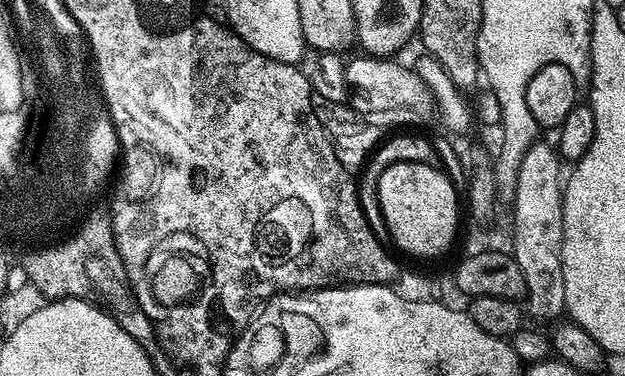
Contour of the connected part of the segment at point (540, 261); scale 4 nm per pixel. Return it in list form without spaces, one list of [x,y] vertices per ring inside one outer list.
[[[537,140],[523,157],[518,170],[516,197],[510,202],[512,206],[512,247],[510,250],[515,255],[516,263],[522,268],[523,278],[526,279],[527,317],[529,319],[532,317],[536,322],[556,324],[566,314],[566,284],[562,280],[562,264],[560,263],[560,253],[564,243],[564,191],[562,174],[560,178],[561,159],[549,143],[548,146],[544,140]]]

